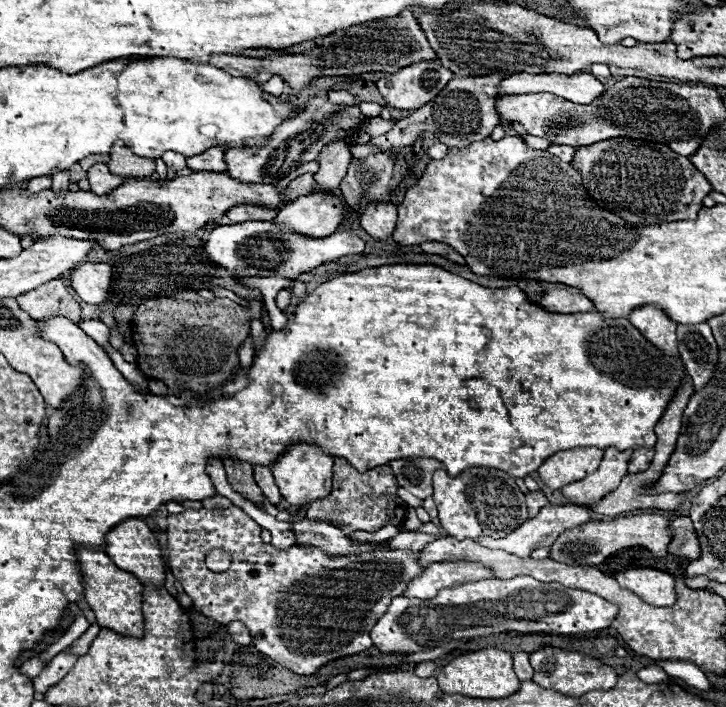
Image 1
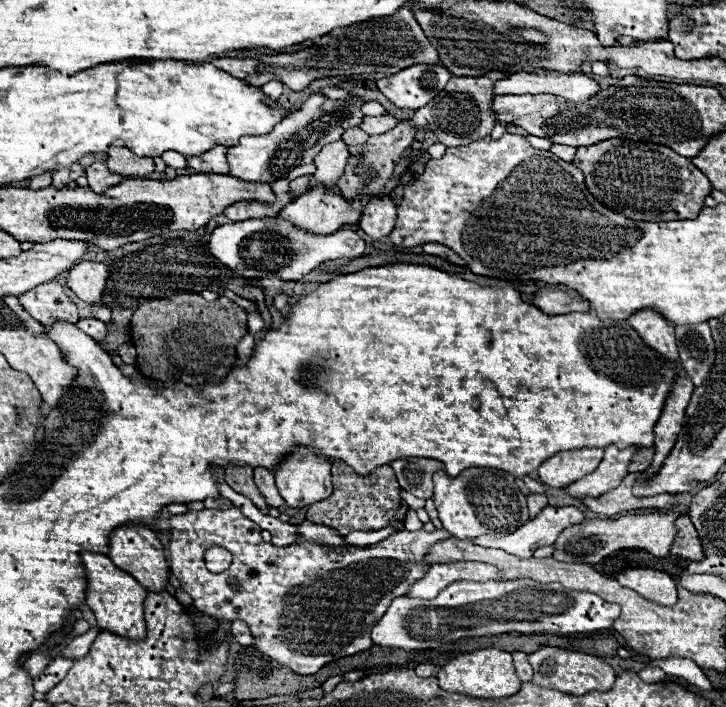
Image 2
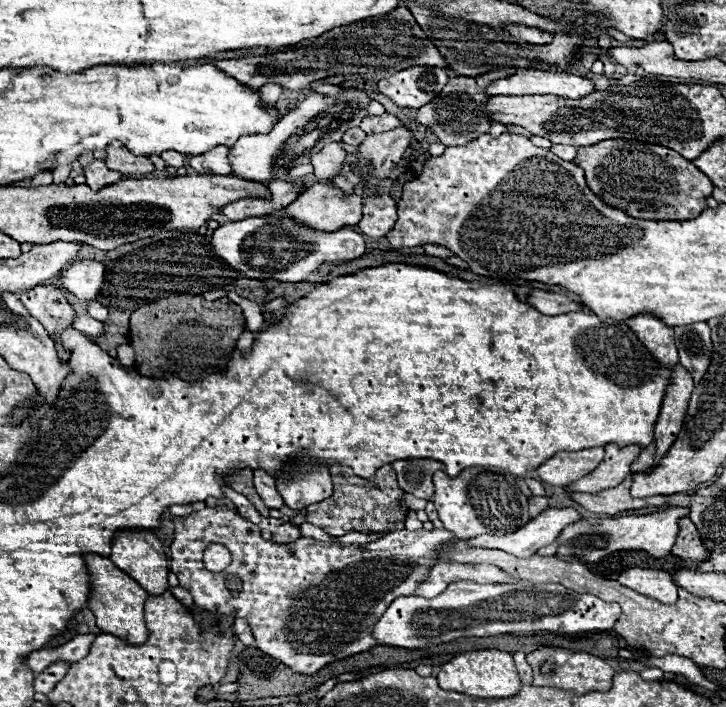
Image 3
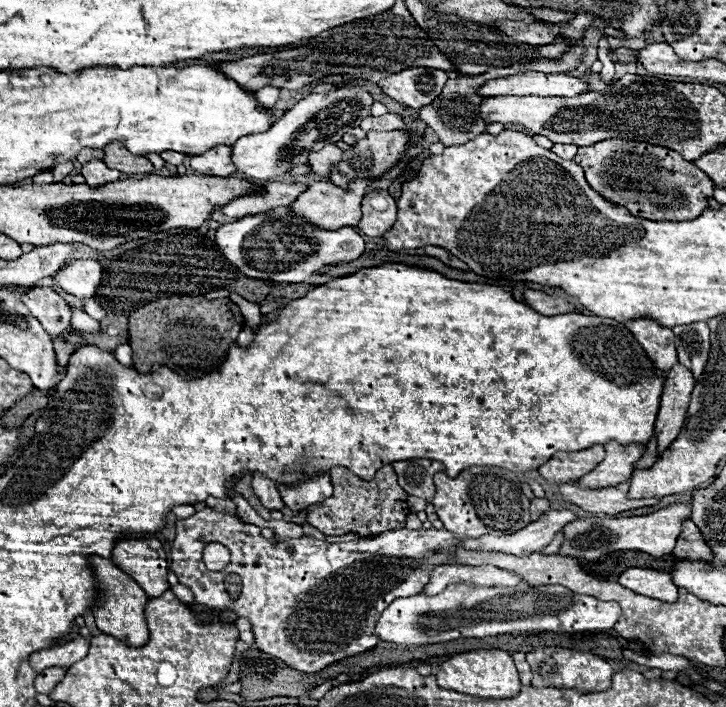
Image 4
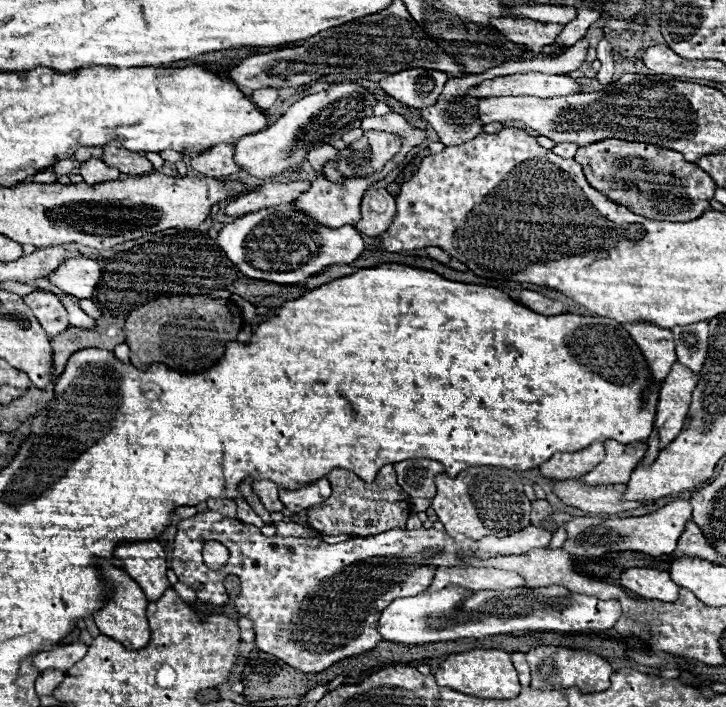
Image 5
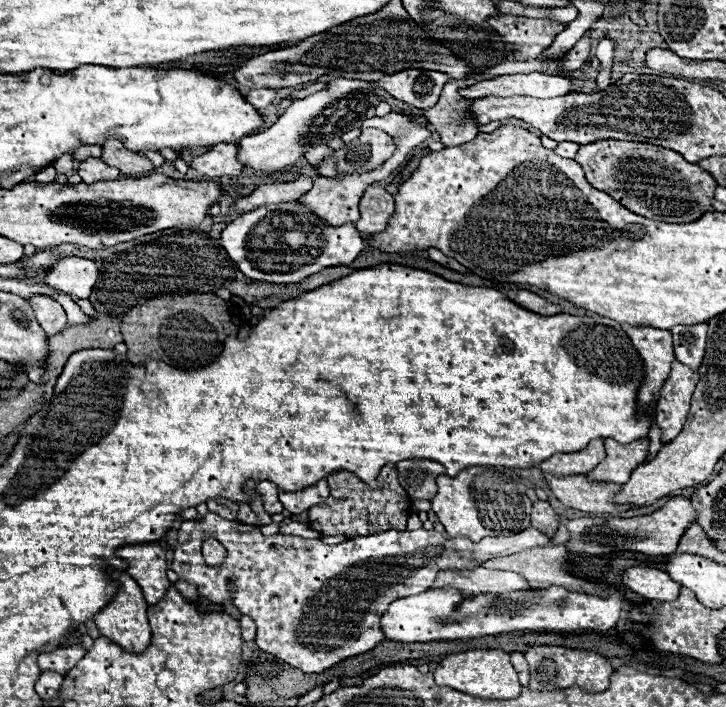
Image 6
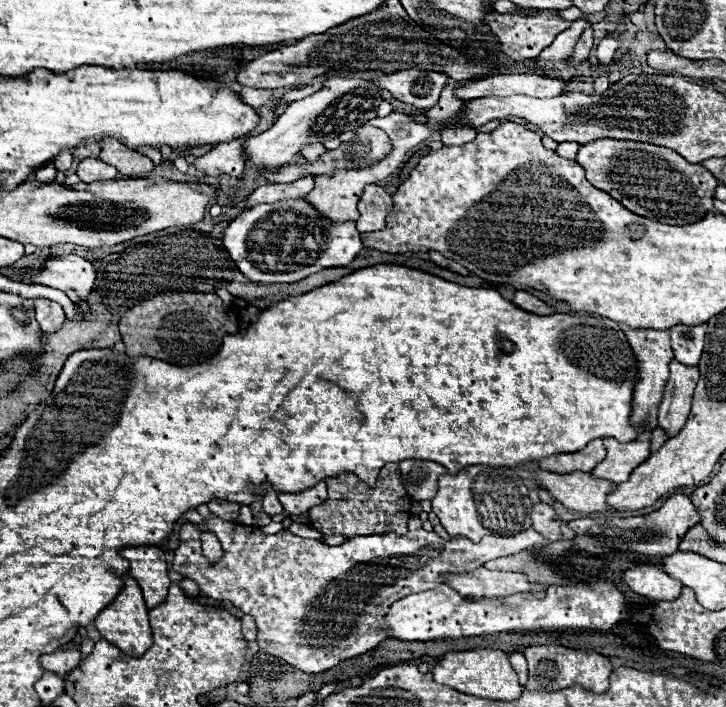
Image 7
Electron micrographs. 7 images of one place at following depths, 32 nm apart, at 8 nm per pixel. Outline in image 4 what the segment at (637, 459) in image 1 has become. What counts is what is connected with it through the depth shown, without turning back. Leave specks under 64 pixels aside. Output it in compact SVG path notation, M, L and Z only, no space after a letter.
M652 438L646 446L644 456L638 460L638 464L634 468L650 468L656 462L656 458L658 458L658 442L656 442L656 438Z

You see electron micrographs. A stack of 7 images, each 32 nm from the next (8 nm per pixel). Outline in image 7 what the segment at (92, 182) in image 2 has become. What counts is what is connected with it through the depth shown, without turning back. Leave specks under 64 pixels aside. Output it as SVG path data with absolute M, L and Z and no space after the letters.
M84 158L84 160L80 160L76 174L78 174L80 180L86 182L86 184L118 178L118 170L114 170L114 166L102 164L98 158Z

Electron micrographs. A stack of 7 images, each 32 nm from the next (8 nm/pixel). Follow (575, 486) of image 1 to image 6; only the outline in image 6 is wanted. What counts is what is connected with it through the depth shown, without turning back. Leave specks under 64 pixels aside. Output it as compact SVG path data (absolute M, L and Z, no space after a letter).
M640 438L624 446L614 440L606 440L604 446L606 446L606 458L592 472L588 472L590 480L624 484L628 482L632 470L640 466L648 456L648 438Z

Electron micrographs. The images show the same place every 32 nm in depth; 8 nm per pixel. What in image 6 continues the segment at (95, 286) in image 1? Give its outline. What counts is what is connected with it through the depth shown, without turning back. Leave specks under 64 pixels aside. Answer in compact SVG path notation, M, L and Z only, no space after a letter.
M64 256L56 264L52 264L46 274L34 280L42 280L48 286L54 286L66 294L72 292L78 298L88 298L98 280L98 268L88 258Z

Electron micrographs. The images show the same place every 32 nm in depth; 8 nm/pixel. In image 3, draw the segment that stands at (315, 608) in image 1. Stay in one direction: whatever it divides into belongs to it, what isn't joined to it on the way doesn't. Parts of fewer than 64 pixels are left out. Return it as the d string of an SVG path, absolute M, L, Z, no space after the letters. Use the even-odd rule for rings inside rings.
M204 508L186 518L174 520L174 542L170 546L170 572L174 572L192 596L194 604L210 610L218 616L246 618L256 638L258 650L284 662L300 674L316 674L330 662L366 652L378 642L372 638L374 622L384 614L386 606L398 596L412 596L416 586L422 584L430 568L442 562L436 554L438 546L456 542L456 536L448 530L394 530L382 538L366 544L332 544L312 538L298 538L288 544L276 544L260 536L260 528L244 520L236 510L218 512ZM208 544L222 544L230 550L232 562L222 572L210 572L204 568L202 552Z

